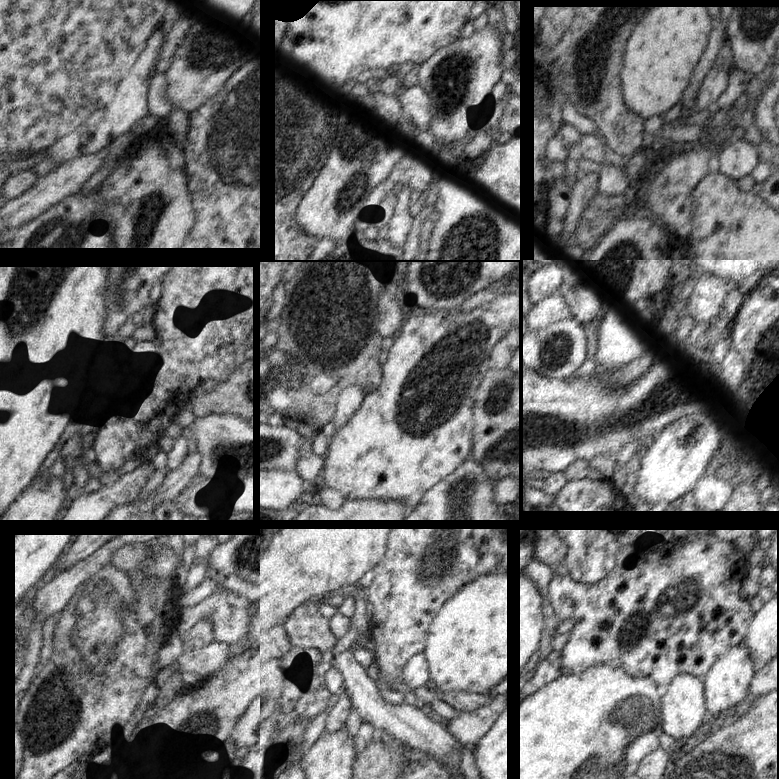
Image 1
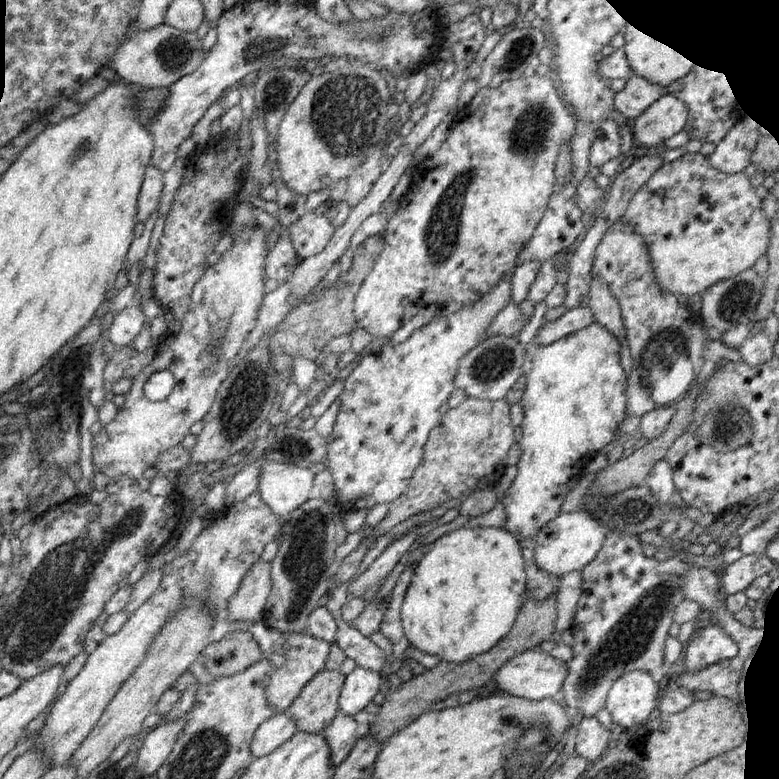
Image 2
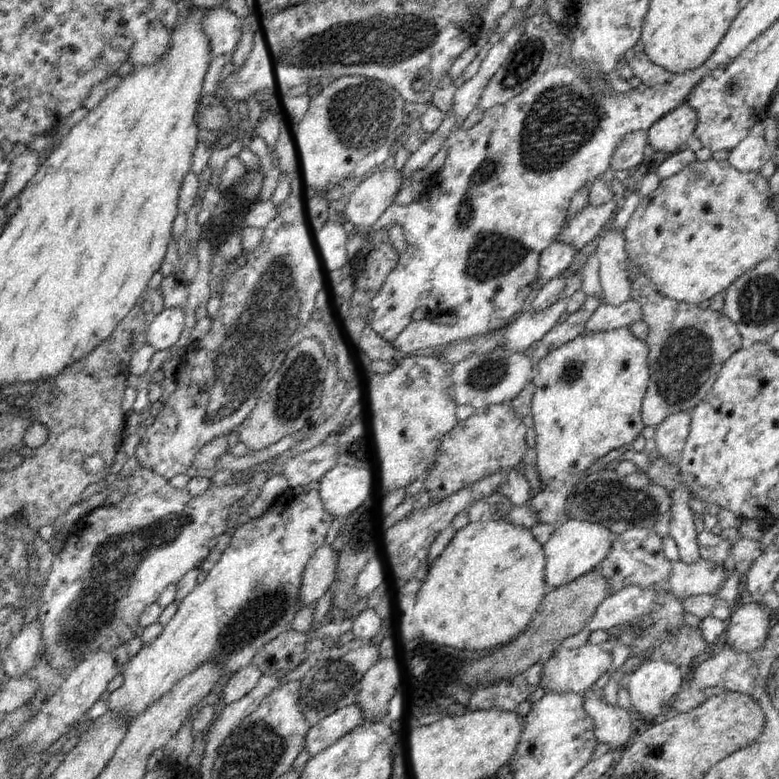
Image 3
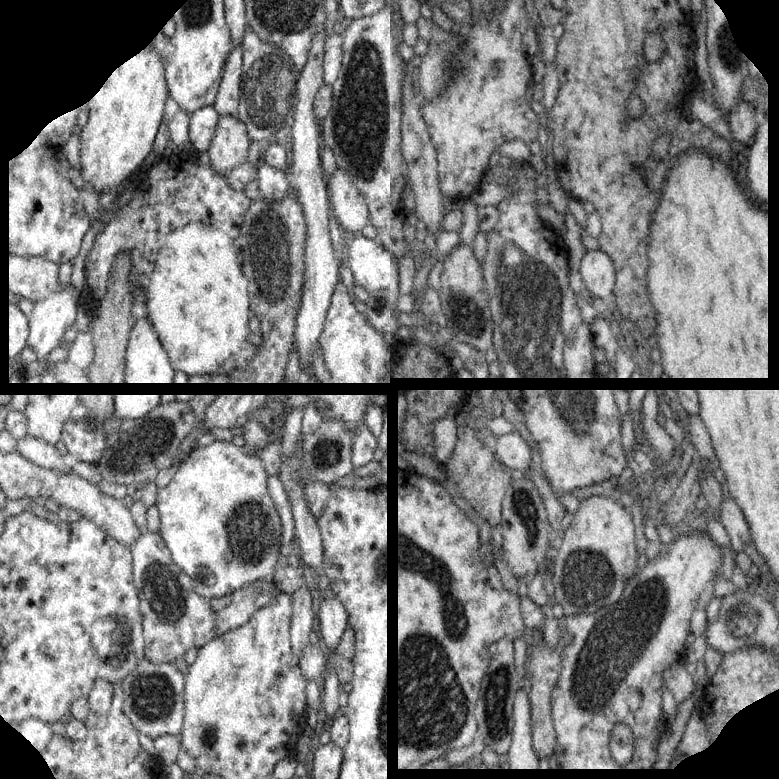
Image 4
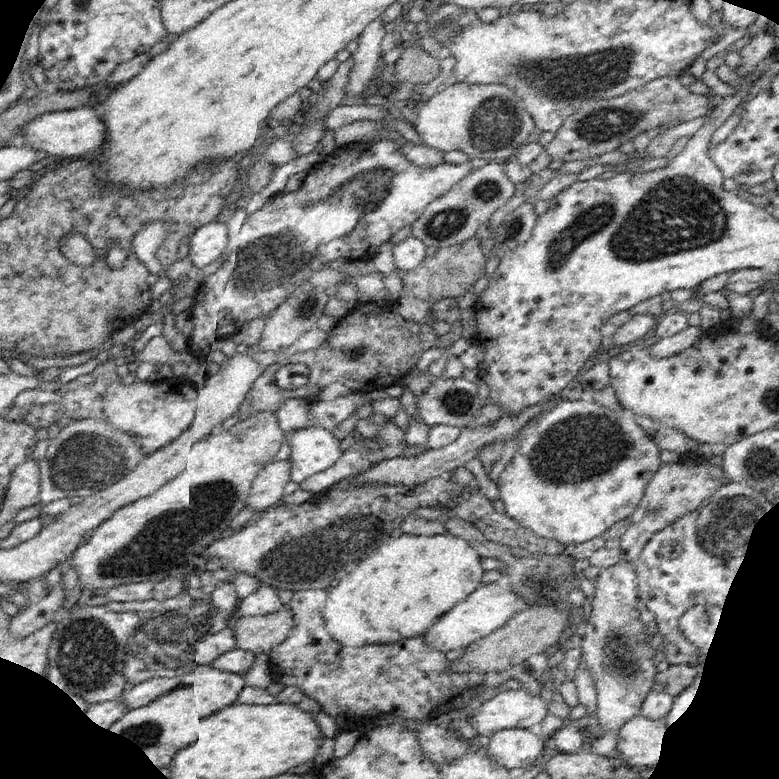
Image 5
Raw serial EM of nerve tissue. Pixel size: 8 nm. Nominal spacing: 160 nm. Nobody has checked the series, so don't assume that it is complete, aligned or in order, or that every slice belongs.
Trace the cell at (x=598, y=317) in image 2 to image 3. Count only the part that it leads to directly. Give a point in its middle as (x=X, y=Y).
(x=612, y=256)

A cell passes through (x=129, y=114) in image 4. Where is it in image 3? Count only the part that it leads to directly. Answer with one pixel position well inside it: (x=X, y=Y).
(x=441, y=759)

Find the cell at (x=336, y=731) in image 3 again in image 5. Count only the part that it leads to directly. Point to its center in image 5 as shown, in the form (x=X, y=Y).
(x=206, y=652)

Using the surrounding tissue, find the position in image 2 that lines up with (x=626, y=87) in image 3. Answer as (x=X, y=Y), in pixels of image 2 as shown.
(x=609, y=86)

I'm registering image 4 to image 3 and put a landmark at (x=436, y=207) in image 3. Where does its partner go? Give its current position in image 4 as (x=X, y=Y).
(x=470, y=551)

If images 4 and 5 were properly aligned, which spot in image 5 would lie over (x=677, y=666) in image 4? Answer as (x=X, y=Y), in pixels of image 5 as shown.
(x=533, y=5)

